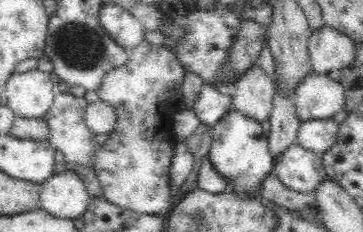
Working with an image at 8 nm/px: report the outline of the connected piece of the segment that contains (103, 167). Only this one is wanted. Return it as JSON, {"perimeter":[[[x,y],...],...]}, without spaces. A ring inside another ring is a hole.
{"perimeter":[[[148,40],[135,46],[129,51],[127,65],[107,72],[103,77],[97,94],[99,100],[114,107],[117,112],[117,123],[113,135],[102,145],[93,157],[94,170],[98,175],[105,197],[111,204],[132,212],[148,213],[163,216],[173,205],[171,192],[171,159],[175,155],[175,137],[172,129],[173,115],[179,111],[175,99],[176,90],[183,84],[185,69],[175,54],[164,45],[155,45]]]}

